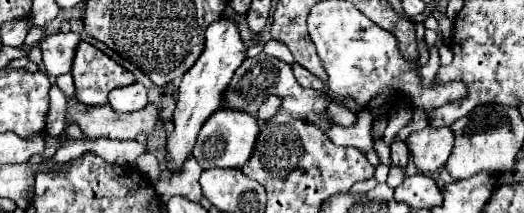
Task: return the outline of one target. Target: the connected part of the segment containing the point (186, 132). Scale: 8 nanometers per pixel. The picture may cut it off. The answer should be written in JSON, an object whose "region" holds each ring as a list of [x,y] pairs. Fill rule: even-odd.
{"region":[[[222,17],[212,23],[212,27],[206,29],[206,45],[194,67],[182,77],[180,83],[180,97],[174,111],[174,133],[168,135],[168,147],[166,147],[166,159],[168,167],[172,171],[182,167],[182,161],[192,153],[192,145],[196,141],[196,135],[202,127],[202,123],[220,109],[220,91],[228,87],[234,71],[240,67],[240,63],[246,59],[246,47],[240,37],[236,21]]]}

